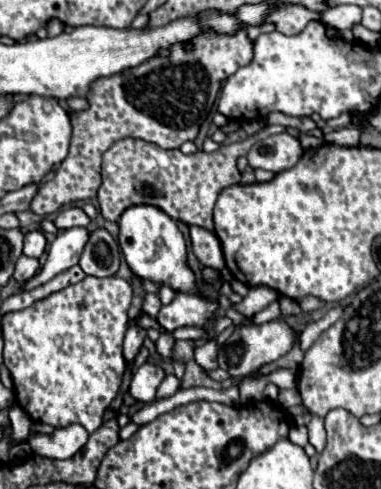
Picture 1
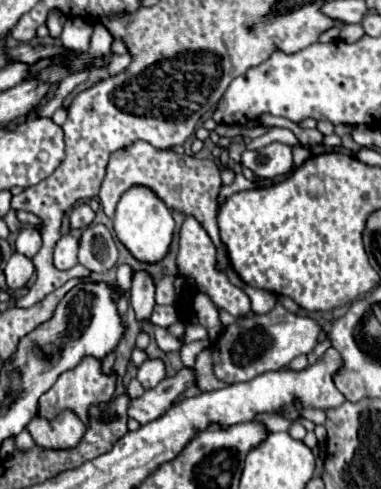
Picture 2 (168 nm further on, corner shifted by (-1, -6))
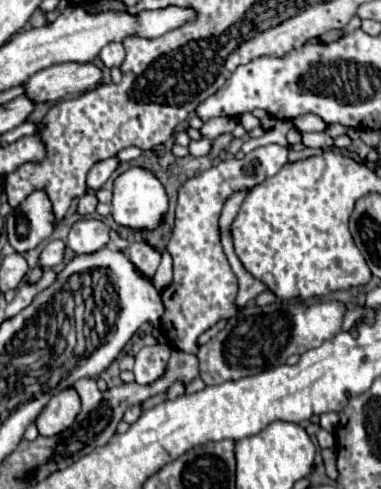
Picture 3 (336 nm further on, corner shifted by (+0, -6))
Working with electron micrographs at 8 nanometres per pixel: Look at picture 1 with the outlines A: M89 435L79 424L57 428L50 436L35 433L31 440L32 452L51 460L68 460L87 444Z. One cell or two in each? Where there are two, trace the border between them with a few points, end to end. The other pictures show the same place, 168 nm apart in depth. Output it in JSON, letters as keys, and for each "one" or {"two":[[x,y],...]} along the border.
{"A":"one"}

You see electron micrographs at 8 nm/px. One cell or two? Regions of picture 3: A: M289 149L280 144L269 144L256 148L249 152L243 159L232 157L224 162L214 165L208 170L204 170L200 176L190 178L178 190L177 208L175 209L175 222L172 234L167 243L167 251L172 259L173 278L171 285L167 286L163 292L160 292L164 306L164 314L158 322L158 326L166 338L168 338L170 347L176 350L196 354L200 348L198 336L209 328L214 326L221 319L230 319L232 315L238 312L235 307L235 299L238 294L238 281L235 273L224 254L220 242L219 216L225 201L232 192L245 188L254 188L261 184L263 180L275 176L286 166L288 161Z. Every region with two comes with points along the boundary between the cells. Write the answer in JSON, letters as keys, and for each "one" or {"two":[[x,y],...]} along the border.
{"A":"one"}

